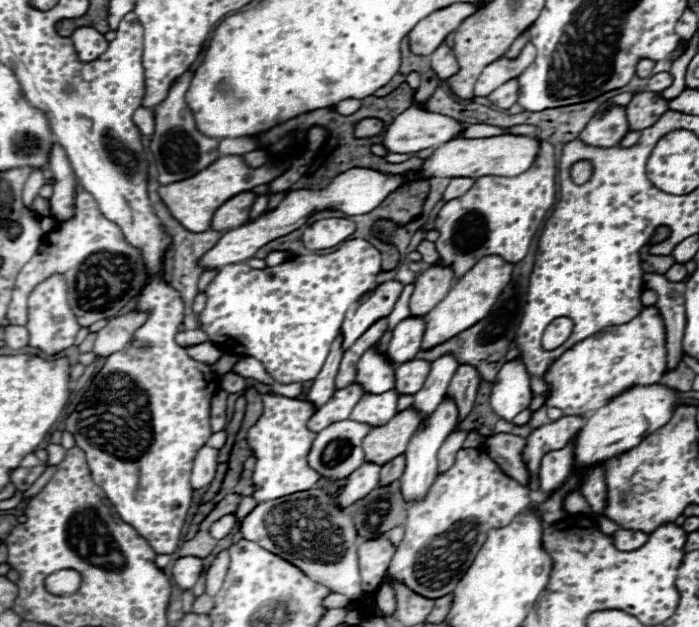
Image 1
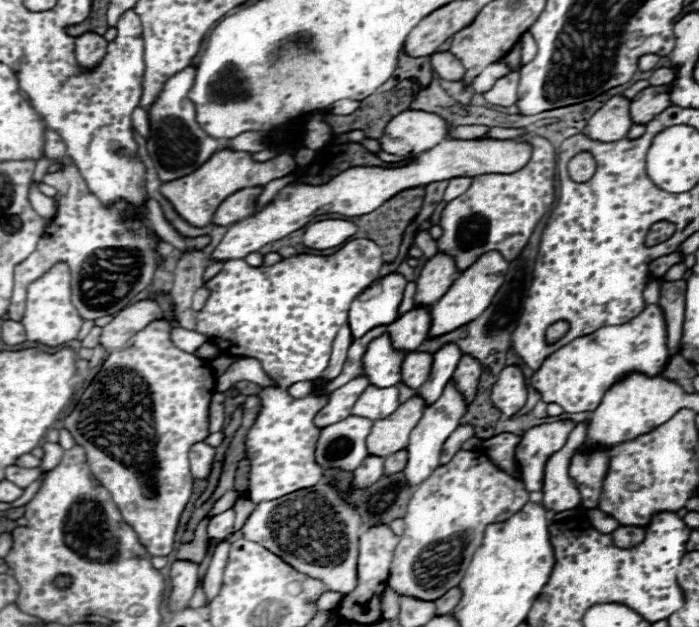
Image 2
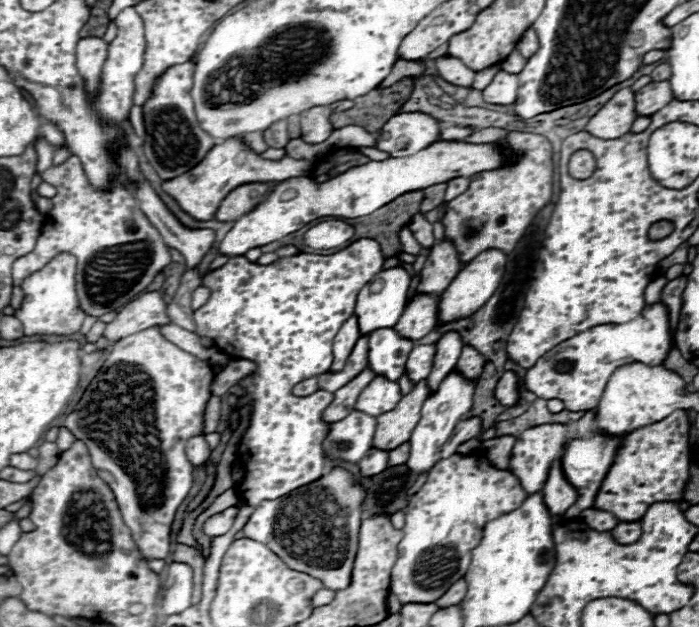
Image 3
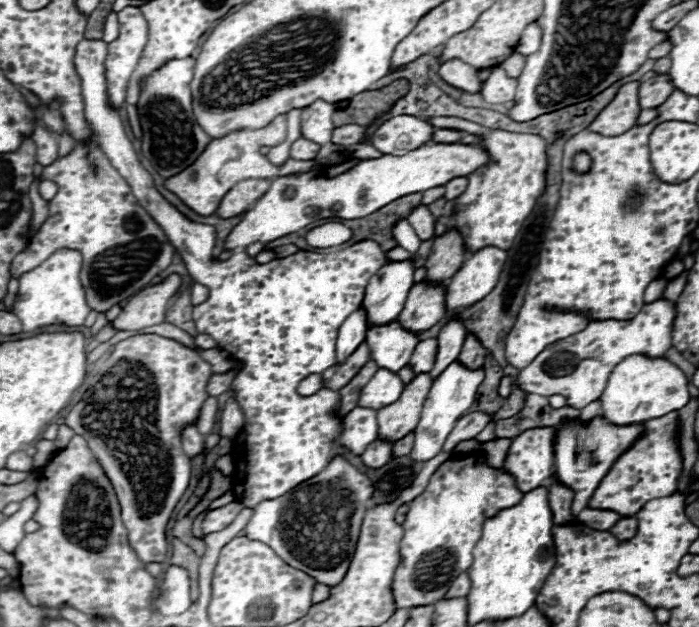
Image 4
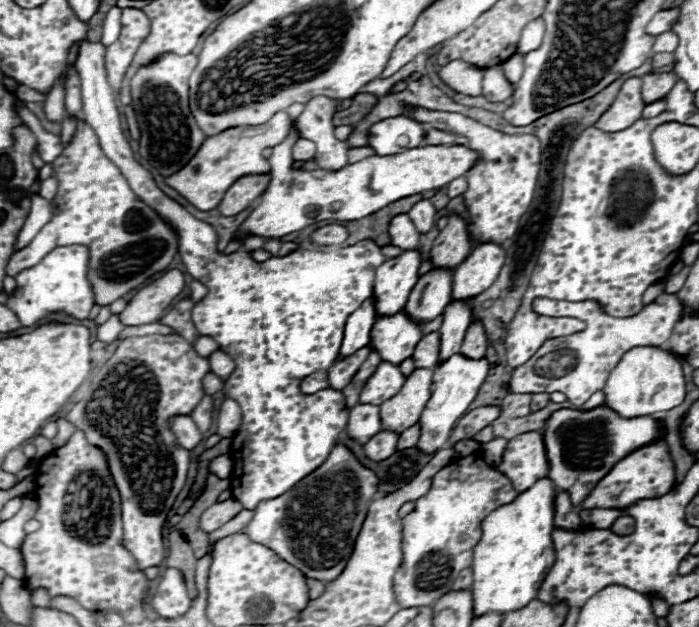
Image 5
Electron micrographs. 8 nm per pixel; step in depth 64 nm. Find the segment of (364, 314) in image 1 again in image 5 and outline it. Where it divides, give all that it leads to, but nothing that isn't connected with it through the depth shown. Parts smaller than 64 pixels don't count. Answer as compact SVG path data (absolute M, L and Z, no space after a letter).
M404 250L398 258L390 258L378 266L372 294L372 298L378 298L378 306L374 306L374 310L378 310L378 318L396 314L404 308L414 284L418 282L418 268L418 250Z

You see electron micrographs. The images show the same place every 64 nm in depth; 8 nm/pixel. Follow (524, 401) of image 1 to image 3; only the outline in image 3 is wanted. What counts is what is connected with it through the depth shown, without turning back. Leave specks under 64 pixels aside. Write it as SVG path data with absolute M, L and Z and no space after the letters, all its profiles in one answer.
M508 370L508 372L504 372L504 374L500 376L500 380L498 380L496 388L494 388L494 398L496 398L502 406L506 406L506 408L516 406L516 402L518 402L518 398L520 398L518 386L520 386L520 384L518 384L516 372Z

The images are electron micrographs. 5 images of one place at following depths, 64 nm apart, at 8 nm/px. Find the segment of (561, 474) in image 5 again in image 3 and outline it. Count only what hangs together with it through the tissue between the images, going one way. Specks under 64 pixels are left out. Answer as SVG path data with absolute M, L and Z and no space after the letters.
M594 432L588 438L576 438L576 440L566 442L564 452L562 452L562 468L564 468L564 474L566 474L568 482L576 488L578 500L576 500L576 504L568 512L564 512L564 518L576 518L582 510L594 506L594 498L596 498L598 490L600 490L600 484L602 484L606 472L610 470L610 466L614 462L616 448L618 448L620 440L622 438L608 438L604 434Z

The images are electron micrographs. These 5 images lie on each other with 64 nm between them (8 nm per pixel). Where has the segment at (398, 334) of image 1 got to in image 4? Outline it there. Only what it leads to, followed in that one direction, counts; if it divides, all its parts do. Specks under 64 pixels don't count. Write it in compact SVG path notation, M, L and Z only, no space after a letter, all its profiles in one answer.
M426 282L414 284L398 322L402 328L410 330L412 334L420 334L432 328L440 318L446 316L444 306L446 286L428 286Z

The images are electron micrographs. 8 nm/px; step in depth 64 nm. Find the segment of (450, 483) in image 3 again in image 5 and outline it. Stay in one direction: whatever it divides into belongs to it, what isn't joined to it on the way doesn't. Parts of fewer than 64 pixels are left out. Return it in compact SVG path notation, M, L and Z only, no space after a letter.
M478 456L456 458L454 462L450 462L450 466L444 466L434 476L434 482L432 482L428 494L418 498L414 502L414 510L402 520L402 526L404 526L402 556L404 558L394 574L396 602L402 608L420 608L420 606L432 606L438 598L448 594L456 576L460 574L460 570L472 566L472 550L482 536L482 528L480 528L482 520L490 512L494 512L498 506L514 502L516 496L518 496L518 492L514 490L512 482L502 472L498 472L496 468L492 468Z

